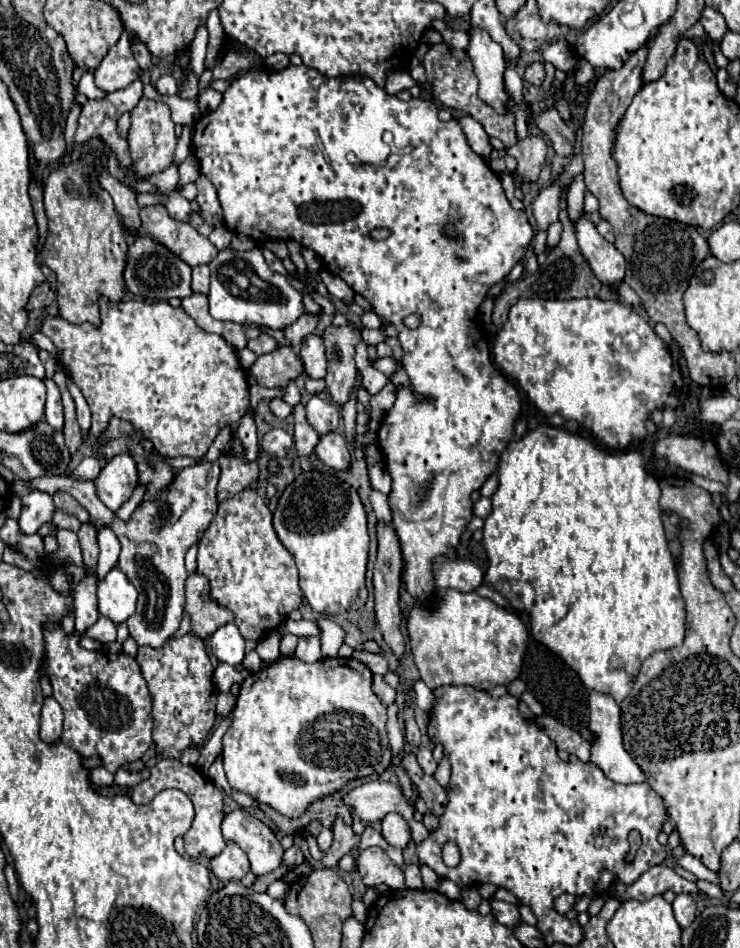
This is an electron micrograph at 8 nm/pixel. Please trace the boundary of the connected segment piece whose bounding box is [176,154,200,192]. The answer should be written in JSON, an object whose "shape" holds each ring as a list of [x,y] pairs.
{"shape":[[[190,154],[180,166],[178,166],[178,172],[180,172],[180,180],[176,184],[176,192],[180,192],[186,184],[192,184],[198,176],[200,176],[200,166],[198,166],[198,160],[194,154]]]}

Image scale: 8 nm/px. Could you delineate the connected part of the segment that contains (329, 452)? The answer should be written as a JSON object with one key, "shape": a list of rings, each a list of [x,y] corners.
{"shape":[[[338,432],[322,434],[314,452],[326,466],[334,470],[346,470],[350,466],[350,446]]]}

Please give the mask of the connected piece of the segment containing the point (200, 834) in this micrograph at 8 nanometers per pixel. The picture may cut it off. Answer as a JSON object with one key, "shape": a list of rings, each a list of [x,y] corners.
{"shape":[[[162,760],[152,768],[152,774],[148,780],[140,782],[134,790],[132,790],[132,800],[134,804],[150,804],[152,798],[156,794],[160,794],[162,790],[168,788],[178,788],[182,790],[194,804],[196,816],[194,822],[190,826],[190,830],[184,834],[184,846],[186,852],[192,858],[204,856],[204,858],[214,858],[218,852],[222,852],[222,848],[226,846],[226,840],[222,836],[220,824],[224,820],[224,810],[222,810],[222,792],[218,786],[214,786],[214,782],[210,778],[206,778],[198,768],[194,766],[184,766],[180,760]]]}

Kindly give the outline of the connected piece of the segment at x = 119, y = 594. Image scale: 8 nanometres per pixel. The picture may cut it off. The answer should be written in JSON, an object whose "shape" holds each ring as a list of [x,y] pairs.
{"shape":[[[118,568],[110,570],[98,584],[98,610],[102,616],[120,624],[136,612],[138,592],[126,574]]]}

